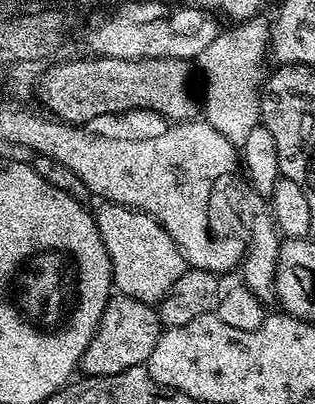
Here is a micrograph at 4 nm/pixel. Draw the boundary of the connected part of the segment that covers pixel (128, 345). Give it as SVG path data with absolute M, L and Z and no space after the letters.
M112 294L107 308L83 354L81 371L84 376L116 375L146 364L161 334L158 310L150 302L128 295Z

